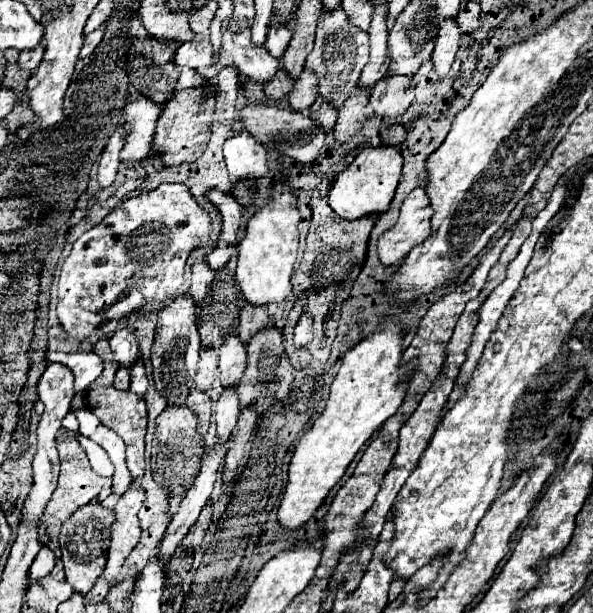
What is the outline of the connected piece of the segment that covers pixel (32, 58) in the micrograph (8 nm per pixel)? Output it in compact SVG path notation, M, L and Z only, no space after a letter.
M39 45L39 47L33 49L33 51L25 51L25 53L21 53L17 65L19 65L21 69L29 69L29 71L33 71L33 69L37 69L37 65L41 63L41 57L43 57L43 45Z

